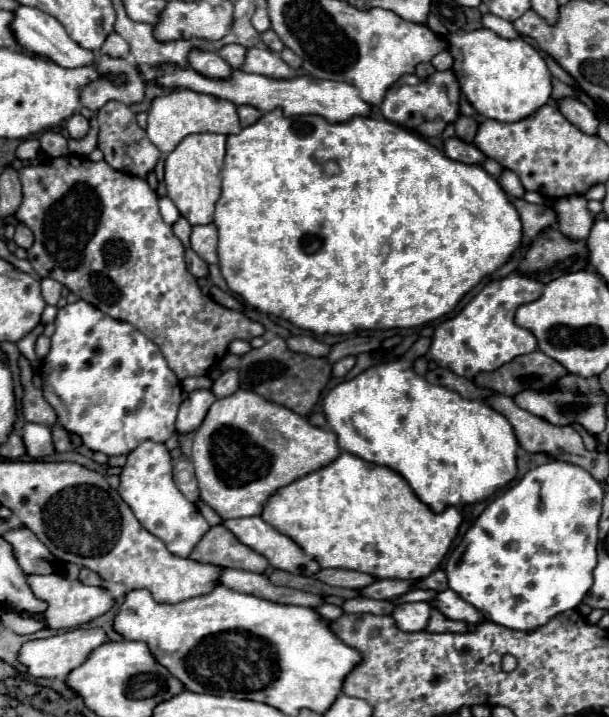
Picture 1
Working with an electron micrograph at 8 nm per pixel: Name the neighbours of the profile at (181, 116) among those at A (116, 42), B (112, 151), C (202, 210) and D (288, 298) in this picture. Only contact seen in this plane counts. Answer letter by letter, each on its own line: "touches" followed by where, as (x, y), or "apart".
A: apart
B: touches (152, 142)
C: touches (192, 134)
D: touches (235, 133)

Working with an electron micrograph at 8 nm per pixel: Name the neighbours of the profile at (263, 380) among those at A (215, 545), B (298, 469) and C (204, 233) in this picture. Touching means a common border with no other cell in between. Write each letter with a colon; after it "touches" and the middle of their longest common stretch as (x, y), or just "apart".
A: apart
B: touches (274, 403)
C: apart

